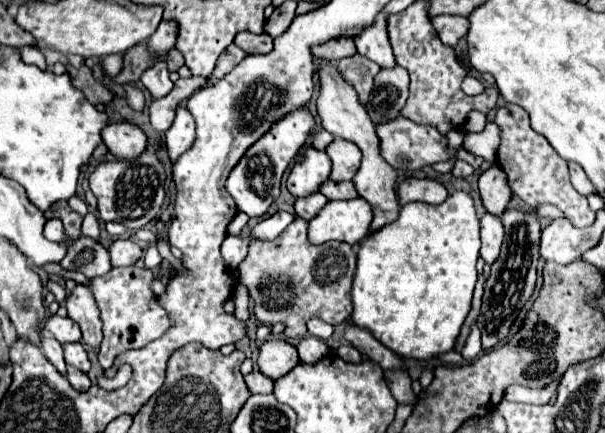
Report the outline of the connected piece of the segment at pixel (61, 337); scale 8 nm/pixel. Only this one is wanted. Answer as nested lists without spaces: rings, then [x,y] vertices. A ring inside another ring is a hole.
[[[49,316],[45,322],[45,328],[61,342],[79,342],[81,340],[81,330],[71,318],[61,318],[61,316]]]

